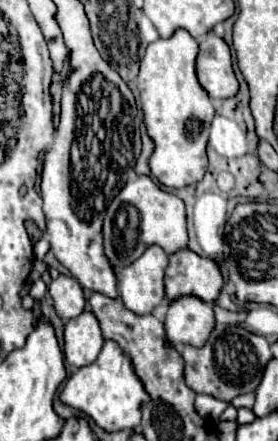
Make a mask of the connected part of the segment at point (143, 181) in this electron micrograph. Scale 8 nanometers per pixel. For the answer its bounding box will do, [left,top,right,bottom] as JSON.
[104,175,188,265]

